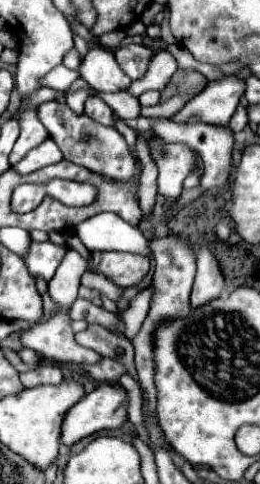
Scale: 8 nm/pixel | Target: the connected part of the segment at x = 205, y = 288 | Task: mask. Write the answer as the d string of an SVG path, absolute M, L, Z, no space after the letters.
M202 244L196 254L198 272L192 288L192 306L202 306L202 302L210 302L210 298L218 298L224 288L224 276L214 252Z

